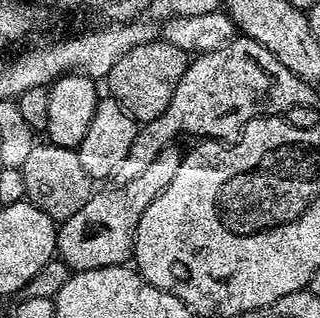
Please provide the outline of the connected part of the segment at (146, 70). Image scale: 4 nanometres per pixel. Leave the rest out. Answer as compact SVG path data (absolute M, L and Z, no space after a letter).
M163 41L134 45L128 53L122 53L110 69L106 80L107 94L122 105L124 112L137 124L149 123L166 113L166 105L170 105L170 97L174 97L174 89L178 89L178 81L182 81L182 73L186 73L189 62L190 56L178 49L178 45Z

